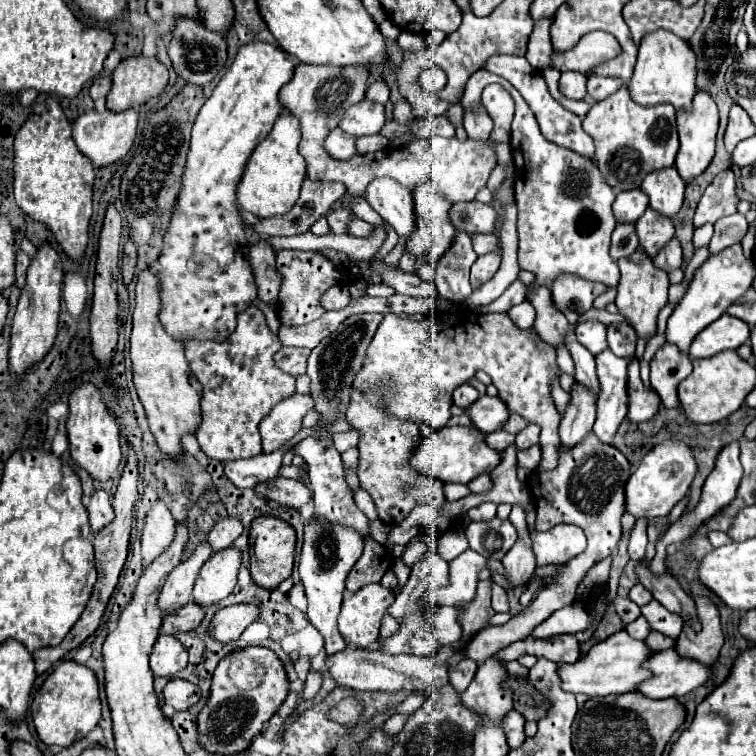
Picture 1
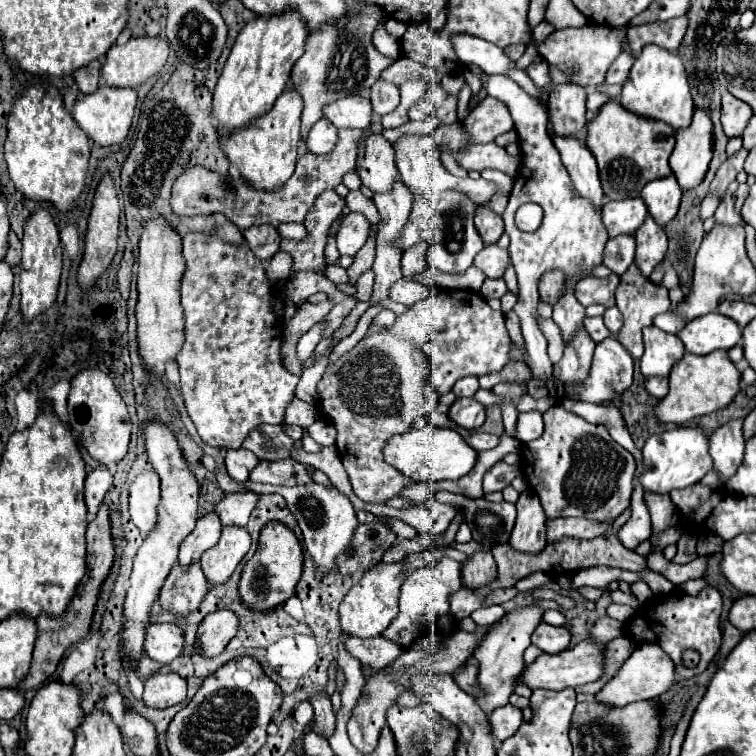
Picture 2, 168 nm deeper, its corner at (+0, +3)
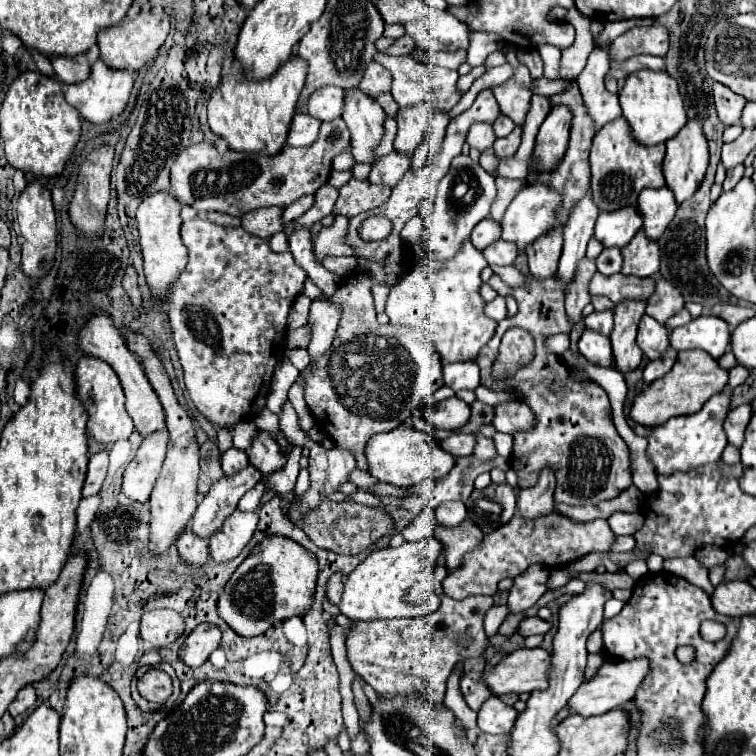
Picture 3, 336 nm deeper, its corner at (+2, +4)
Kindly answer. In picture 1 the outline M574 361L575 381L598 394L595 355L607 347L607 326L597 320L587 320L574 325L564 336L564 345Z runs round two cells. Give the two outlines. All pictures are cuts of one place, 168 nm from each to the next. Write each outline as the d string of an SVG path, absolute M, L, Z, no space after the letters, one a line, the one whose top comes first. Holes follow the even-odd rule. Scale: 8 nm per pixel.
M587 320L574 325L577 340L592 355L600 354L607 347L607 326L597 320Z
M575 329L570 331L564 336L564 345L568 349L572 361L574 361L575 381L581 382L584 386L593 390L598 394L599 383L597 381L595 355L592 355L584 345L580 344L577 340Z

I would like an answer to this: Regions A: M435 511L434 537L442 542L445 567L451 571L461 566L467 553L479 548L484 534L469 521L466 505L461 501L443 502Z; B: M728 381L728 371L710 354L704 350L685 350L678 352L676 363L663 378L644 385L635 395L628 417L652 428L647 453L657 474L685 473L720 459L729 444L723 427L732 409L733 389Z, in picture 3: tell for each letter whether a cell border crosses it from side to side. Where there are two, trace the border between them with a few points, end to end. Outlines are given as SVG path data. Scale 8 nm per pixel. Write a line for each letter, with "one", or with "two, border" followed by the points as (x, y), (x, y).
A: two, border (466, 516), (461, 522), (450, 526), (441, 522), (437, 523)
B: two, border (727, 385), (718, 391), (698, 411), (675, 415), (664, 423), (660, 423), (652, 428)

